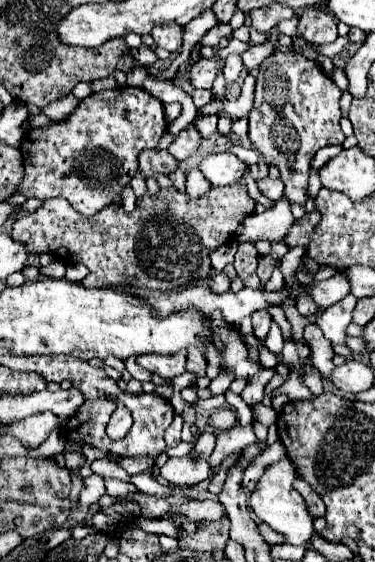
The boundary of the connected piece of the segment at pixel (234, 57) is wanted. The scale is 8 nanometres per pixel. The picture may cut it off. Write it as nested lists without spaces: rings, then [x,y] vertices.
[[[229,54],[227,62],[225,62],[225,68],[223,68],[223,76],[227,82],[235,82],[239,78],[243,70],[243,62],[241,62],[241,56],[239,54]]]

